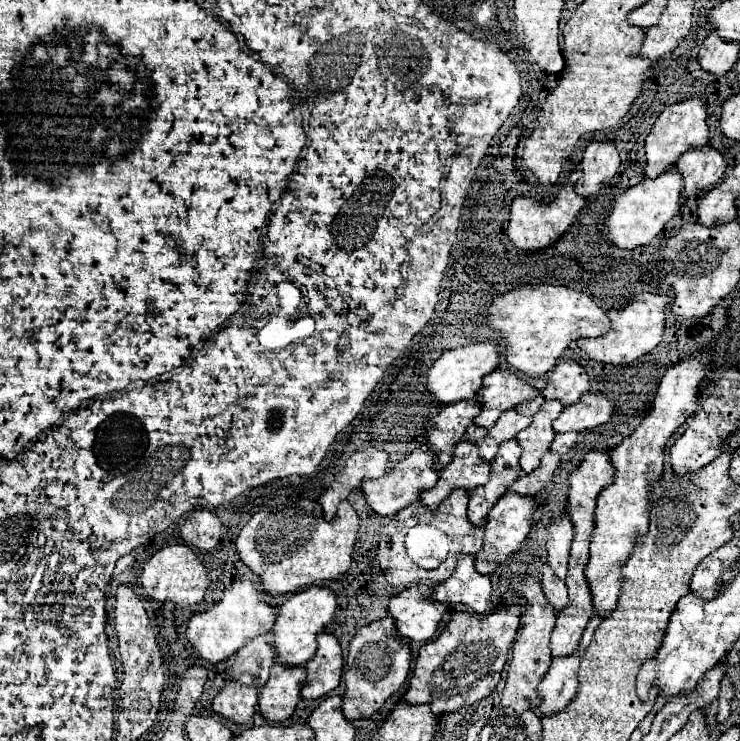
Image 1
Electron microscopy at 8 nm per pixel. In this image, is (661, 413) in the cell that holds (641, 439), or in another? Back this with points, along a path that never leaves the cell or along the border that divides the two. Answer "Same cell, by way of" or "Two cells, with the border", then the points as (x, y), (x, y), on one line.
Same cell, by way of (644, 442)

